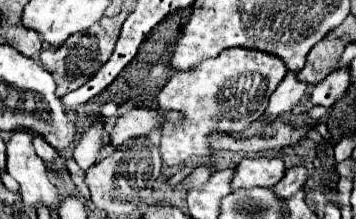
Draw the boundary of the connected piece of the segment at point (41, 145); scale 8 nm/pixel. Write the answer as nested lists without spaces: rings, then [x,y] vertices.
[[[36,137],[36,139],[34,139],[34,147],[36,147],[38,157],[44,159],[46,163],[50,163],[50,161],[54,161],[54,159],[58,157],[58,151],[56,151],[48,141],[44,141],[42,137]]]

